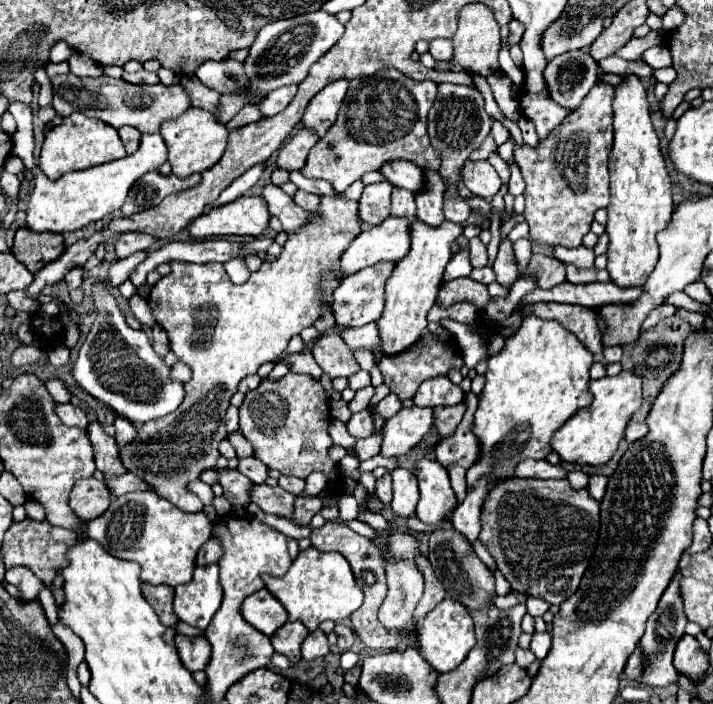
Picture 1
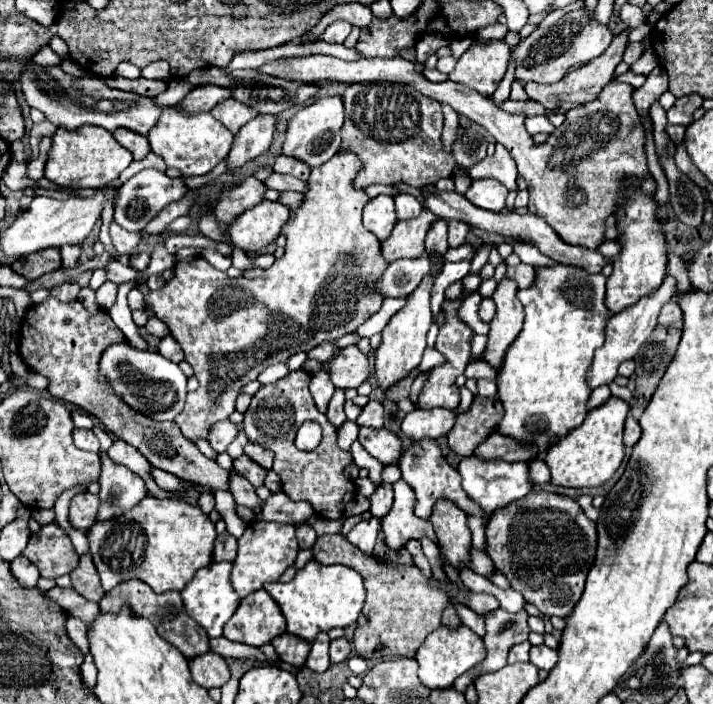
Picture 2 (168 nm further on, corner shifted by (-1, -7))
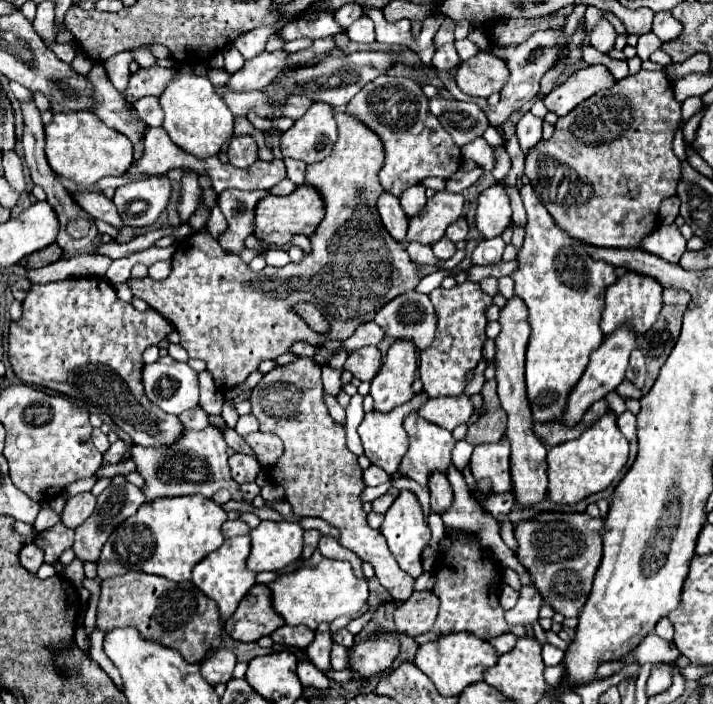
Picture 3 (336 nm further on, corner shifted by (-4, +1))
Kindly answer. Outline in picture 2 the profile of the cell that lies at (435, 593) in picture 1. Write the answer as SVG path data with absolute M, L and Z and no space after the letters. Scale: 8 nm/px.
M326 534L312 546L314 560L320 564L344 564L364 578L366 602L354 630L354 650L358 656L372 660L382 656L414 656L424 638L442 626L442 610L450 604L444 590L430 584L416 564L396 564L374 554L362 552L342 534Z

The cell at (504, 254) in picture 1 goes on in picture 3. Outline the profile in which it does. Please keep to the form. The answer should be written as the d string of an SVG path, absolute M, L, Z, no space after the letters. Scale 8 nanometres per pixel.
M515 296L507 302L499 316L501 334L495 338L497 354L497 394L501 400L503 410L509 416L507 424L507 438L511 442L511 476L513 476L513 494L515 502L521 508L533 508L537 502L545 498L547 492L547 446L533 434L533 418L529 410L529 400L525 398L525 346L529 342L529 322L527 322L527 308Z

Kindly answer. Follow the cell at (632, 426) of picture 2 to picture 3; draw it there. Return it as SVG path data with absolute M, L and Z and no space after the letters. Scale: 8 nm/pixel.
M629 410L625 414L621 414L621 416L617 416L617 428L621 430L621 434L627 440L633 440L635 438L635 416Z

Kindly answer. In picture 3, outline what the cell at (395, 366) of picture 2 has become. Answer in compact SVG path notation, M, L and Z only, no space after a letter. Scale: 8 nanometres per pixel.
M397 340L389 348L381 370L371 380L371 396L375 400L375 410L389 412L409 402L415 396L411 386L415 374L417 374L417 350L413 342Z

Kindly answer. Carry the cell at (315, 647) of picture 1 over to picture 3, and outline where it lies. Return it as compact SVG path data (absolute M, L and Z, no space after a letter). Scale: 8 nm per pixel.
M321 624L317 630L315 630L315 640L309 644L307 648L307 656L309 660L319 668L319 670L327 670L331 664L329 664L329 652L331 652L331 646L333 646L333 640L331 640L331 630L329 630L329 624Z

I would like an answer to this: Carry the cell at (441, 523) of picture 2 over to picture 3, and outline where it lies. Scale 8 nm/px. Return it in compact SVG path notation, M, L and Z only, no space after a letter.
M431 474L429 476L429 490L431 490L431 508L435 512L443 512L453 502L453 490L445 474Z

